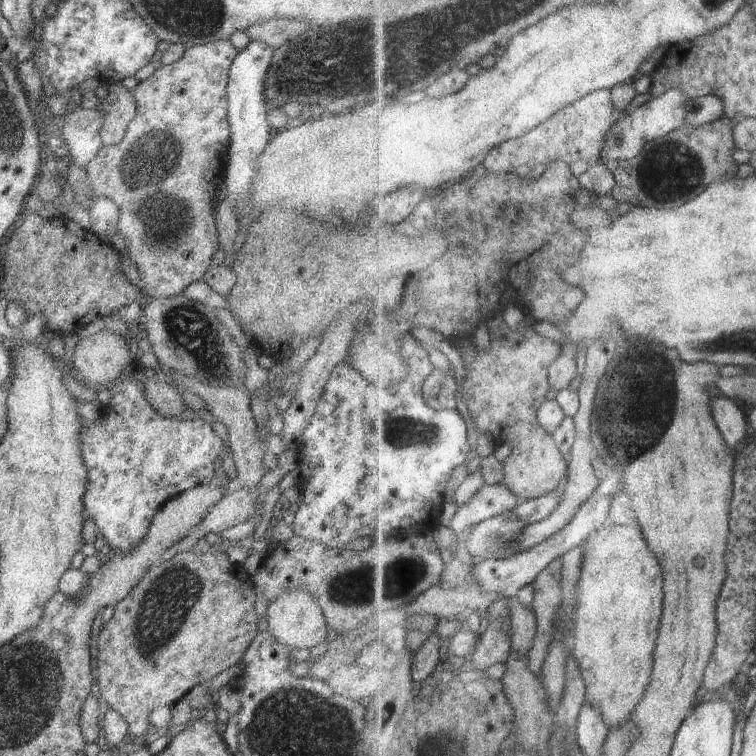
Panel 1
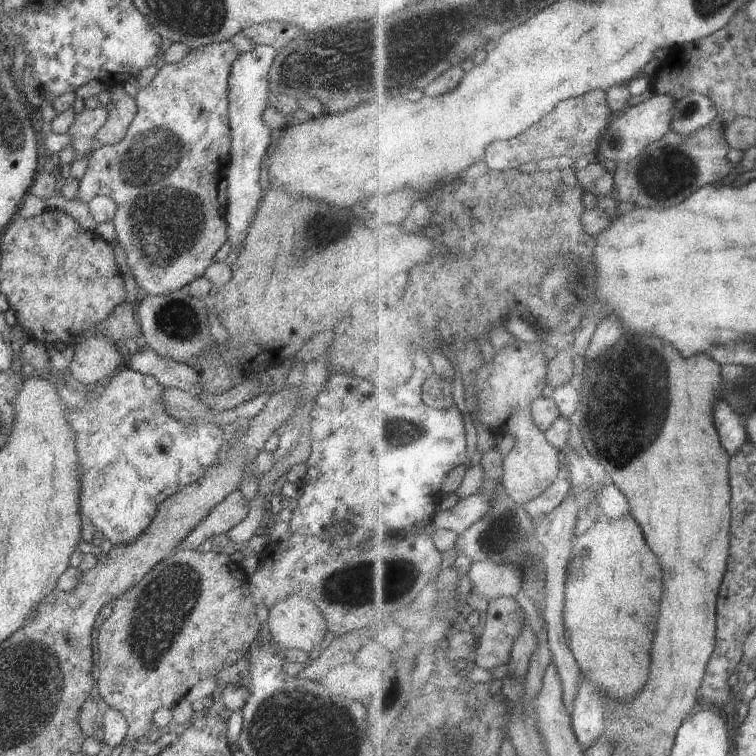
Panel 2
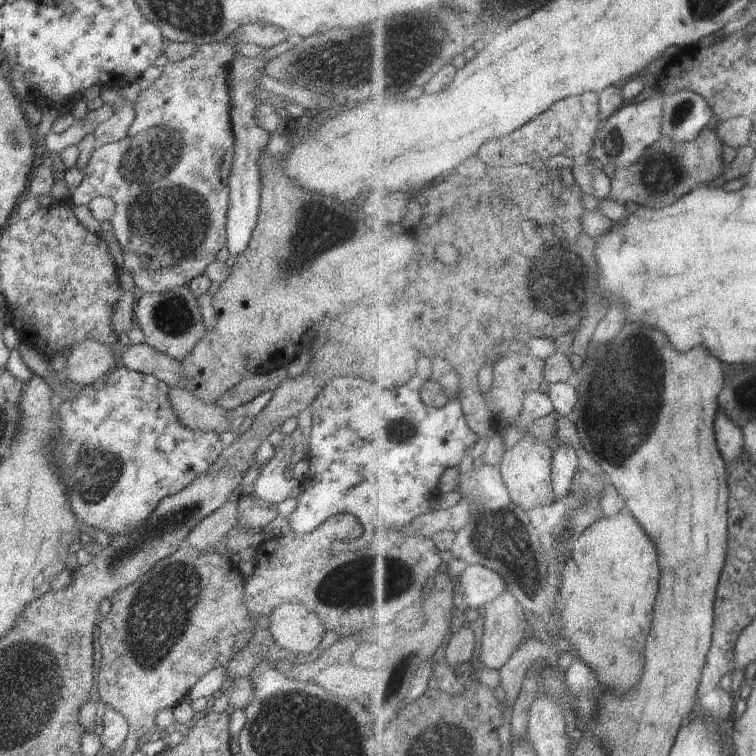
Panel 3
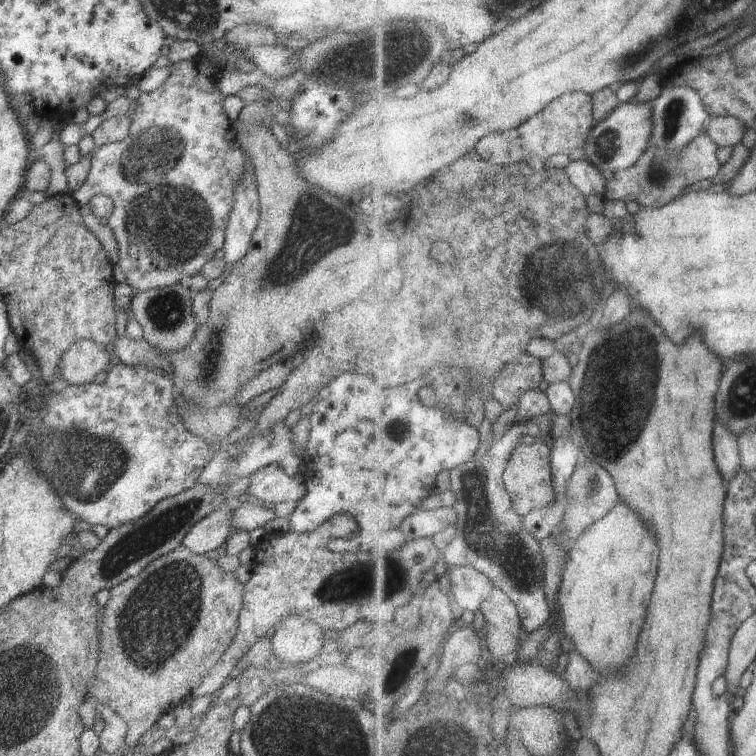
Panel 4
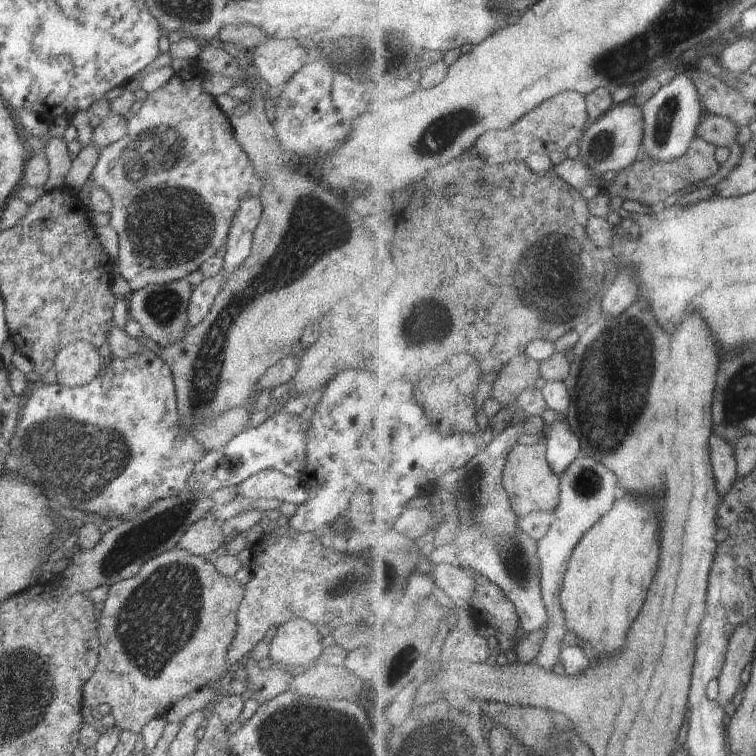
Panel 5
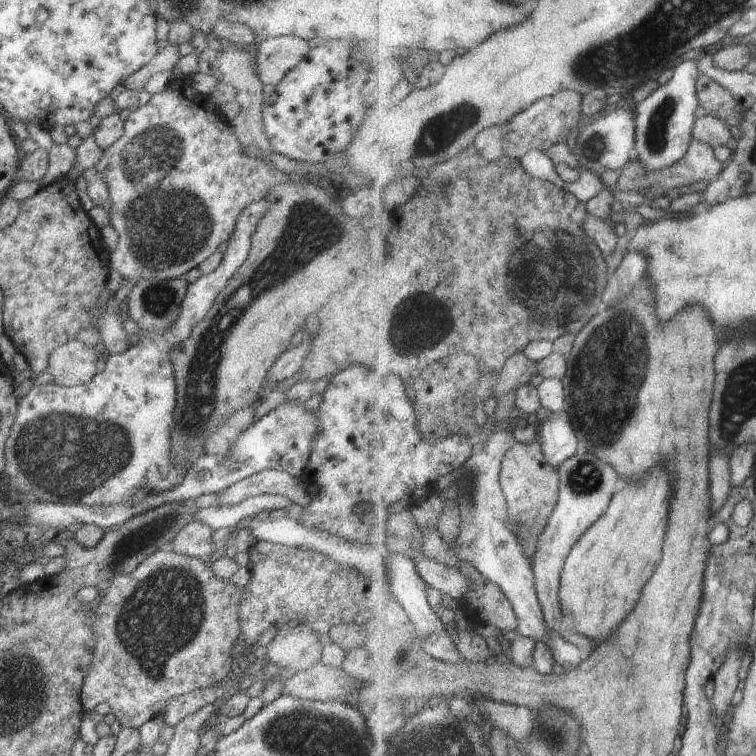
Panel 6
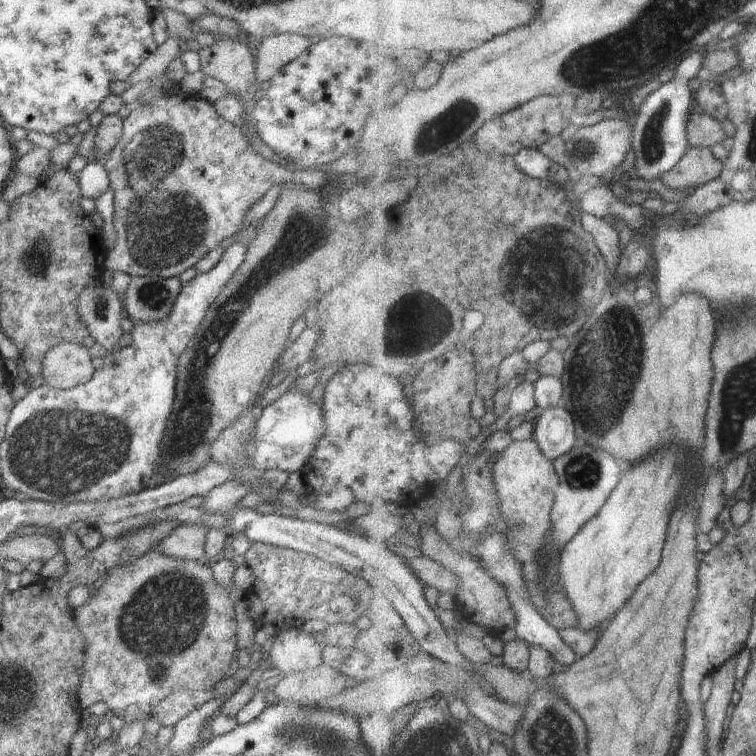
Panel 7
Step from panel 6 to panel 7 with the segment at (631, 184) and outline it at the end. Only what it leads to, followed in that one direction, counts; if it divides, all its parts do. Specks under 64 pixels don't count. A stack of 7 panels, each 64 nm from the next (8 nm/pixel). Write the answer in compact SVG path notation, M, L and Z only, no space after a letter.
M691 146L676 168L662 176L662 181L672 190L688 190L708 185L722 176L725 161L714 156L710 147Z

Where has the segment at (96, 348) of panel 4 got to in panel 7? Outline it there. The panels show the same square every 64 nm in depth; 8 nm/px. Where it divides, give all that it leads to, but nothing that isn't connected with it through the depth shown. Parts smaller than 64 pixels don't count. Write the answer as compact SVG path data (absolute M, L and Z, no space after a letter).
M60 343L48 350L42 360L44 385L56 389L72 389L88 382L94 374L88 348L76 343Z

